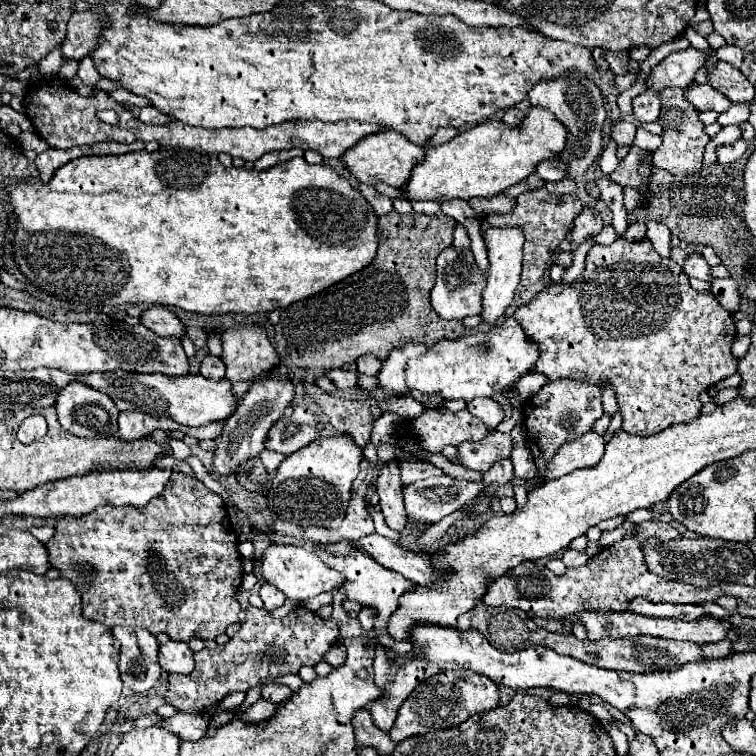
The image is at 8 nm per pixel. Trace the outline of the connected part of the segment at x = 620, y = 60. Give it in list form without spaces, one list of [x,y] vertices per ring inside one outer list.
[[[625,50],[625,52],[603,52],[603,58],[607,60],[609,70],[611,70],[613,74],[617,74],[617,76],[625,74],[625,60],[629,58],[627,54],[629,54],[627,50]]]

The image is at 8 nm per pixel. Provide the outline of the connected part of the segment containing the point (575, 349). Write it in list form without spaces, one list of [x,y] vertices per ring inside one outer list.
[[[655,220],[647,222],[647,238],[643,242],[627,242],[623,236],[617,238],[613,244],[609,246],[599,246],[595,244],[589,252],[587,252],[587,260],[585,260],[585,274],[581,278],[577,278],[573,284],[553,284],[545,290],[541,290],[529,304],[519,306],[513,312],[513,318],[521,322],[523,332],[527,332],[527,338],[531,338],[531,342],[535,342],[539,346],[539,360],[535,364],[535,368],[531,372],[539,372],[543,376],[547,376],[547,380],[577,380],[577,382],[587,382],[587,384],[595,384],[595,386],[603,386],[609,384],[615,390],[617,396],[617,404],[619,404],[619,414],[623,416],[623,430],[627,434],[633,436],[653,436],[673,424],[685,424],[691,422],[699,416],[701,410],[701,402],[699,402],[699,394],[705,392],[709,386],[713,386],[715,382],[731,376],[737,372],[737,362],[735,356],[731,354],[731,342],[735,340],[737,332],[735,332],[735,324],[731,314],[721,308],[721,304],[715,300],[715,296],[711,292],[695,292],[689,286],[689,278],[685,276],[685,272],[681,270],[679,264],[675,264],[671,258],[670,241],[671,233],[667,226]]]

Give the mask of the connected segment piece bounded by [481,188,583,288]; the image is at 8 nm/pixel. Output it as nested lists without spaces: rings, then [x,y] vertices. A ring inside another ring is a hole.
[[[537,188],[533,192],[525,192],[517,198],[517,206],[507,214],[491,214],[485,216],[481,222],[481,230],[487,226],[521,226],[525,232],[525,248],[523,248],[523,274],[521,274],[521,286],[527,288],[543,276],[543,272],[551,264],[551,256],[559,248],[559,244],[565,240],[567,232],[573,228],[575,216],[581,212],[581,202],[575,194],[557,196],[547,192],[547,188]]]

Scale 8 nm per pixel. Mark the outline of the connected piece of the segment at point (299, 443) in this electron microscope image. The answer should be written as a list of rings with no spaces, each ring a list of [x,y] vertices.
[[[279,418],[273,424],[273,428],[269,430],[265,446],[269,450],[289,456],[289,454],[297,452],[299,448],[311,444],[319,436],[321,436],[321,430],[317,426],[299,424],[299,422],[293,422],[291,418]]]

